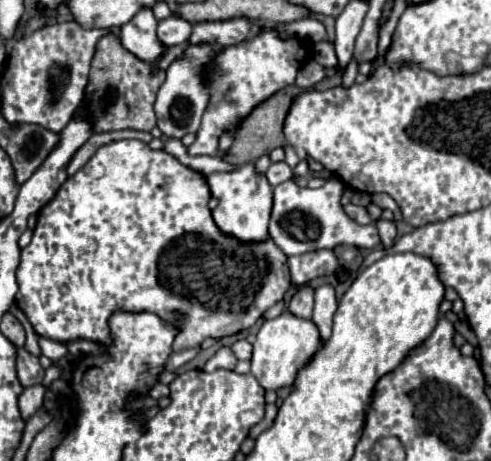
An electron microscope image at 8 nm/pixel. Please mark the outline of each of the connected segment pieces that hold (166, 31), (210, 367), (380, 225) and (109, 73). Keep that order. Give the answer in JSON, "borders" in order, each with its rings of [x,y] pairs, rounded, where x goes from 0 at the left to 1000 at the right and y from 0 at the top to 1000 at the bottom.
{"borders":[[[[340,37],[340,41],[328,41],[324,46],[324,59],[320,59],[320,80],[332,98],[340,102],[352,102],[352,98],[369,98],[385,85],[393,67],[393,54],[369,37]]],[[[450,753],[418,792],[418,805],[442,805],[442,800],[479,800],[483,774],[466,753]]],[[[772,475],[764,488],[768,488],[768,497],[772,497],[772,510],[776,510],[776,527],[780,527],[780,536],[796,536],[796,531],[804,527],[804,514],[809,514],[804,479],[780,479],[780,475]]],[[[222,72],[198,89],[193,119],[185,128],[181,180],[173,193],[169,223],[185,241],[181,267],[189,289],[214,284],[242,284],[242,280],[279,280],[279,284],[308,284],[320,267],[312,223],[320,193],[336,176],[336,154],[312,158],[320,132],[299,137],[279,128],[263,115],[238,76]]]]}

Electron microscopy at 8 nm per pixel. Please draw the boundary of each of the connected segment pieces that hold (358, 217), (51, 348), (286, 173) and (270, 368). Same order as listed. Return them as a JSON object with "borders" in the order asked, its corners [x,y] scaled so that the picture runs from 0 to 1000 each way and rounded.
{"borders":[[[[707,440],[699,453],[703,453],[703,462],[707,462],[723,484],[731,484],[731,488],[747,488],[747,484],[756,479],[756,471],[752,471],[752,462],[747,462],[743,449],[731,449],[731,445],[719,445],[719,440]]],[[[79,735],[79,753],[88,761],[88,770],[96,770],[100,779],[124,779],[128,770],[136,770],[136,757],[128,744],[116,744],[116,740],[104,740],[104,735]]],[[[568,349],[568,354],[556,354],[556,358],[544,367],[540,380],[544,380],[548,397],[560,406],[560,401],[593,388],[593,384],[597,384],[597,371],[593,371],[593,362],[589,362],[580,349]]],[[[576,675],[568,688],[548,692],[523,722],[523,740],[515,744],[515,774],[511,774],[511,809],[532,831],[536,844],[572,844],[601,831],[605,809],[637,779],[654,748],[650,718],[637,696],[613,692]]]]}

